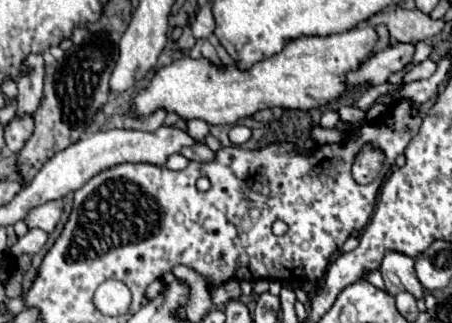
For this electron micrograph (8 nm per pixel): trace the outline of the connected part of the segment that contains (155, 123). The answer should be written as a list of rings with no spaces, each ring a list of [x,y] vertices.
[[[159,109],[157,113],[153,113],[151,117],[147,117],[145,121],[143,121],[143,129],[147,131],[147,133],[151,133],[151,131],[155,131],[155,129],[159,129],[161,127],[161,123],[163,123],[163,119],[165,119],[165,111],[163,109]]]

